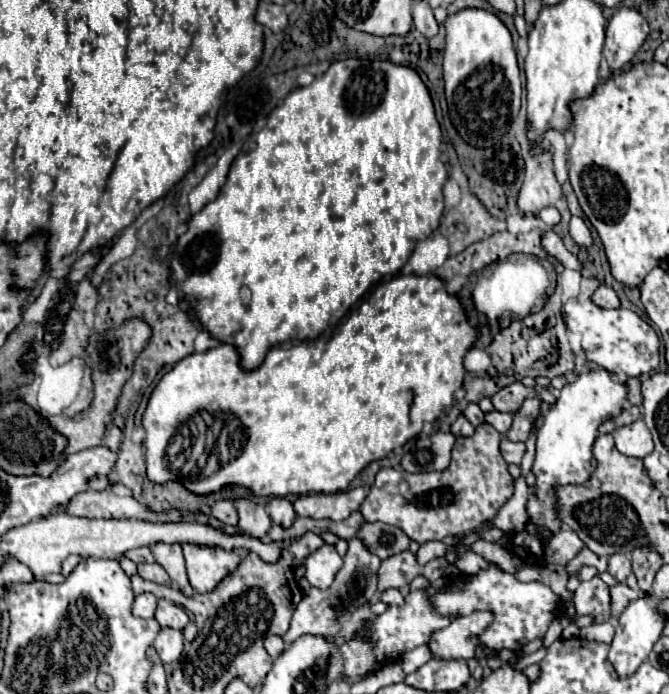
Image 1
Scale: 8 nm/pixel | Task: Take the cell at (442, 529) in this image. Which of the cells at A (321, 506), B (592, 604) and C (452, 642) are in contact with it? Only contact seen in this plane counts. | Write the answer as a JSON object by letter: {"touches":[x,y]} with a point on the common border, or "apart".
{"A":{"touches":[364,499]},"B":"apart","C":"apart"}

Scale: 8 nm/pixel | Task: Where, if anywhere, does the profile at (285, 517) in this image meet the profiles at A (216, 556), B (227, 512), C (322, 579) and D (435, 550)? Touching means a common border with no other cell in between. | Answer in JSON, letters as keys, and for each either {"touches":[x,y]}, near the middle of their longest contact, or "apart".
{"A":"apart","B":"apart","C":"apart","D":"apart"}

